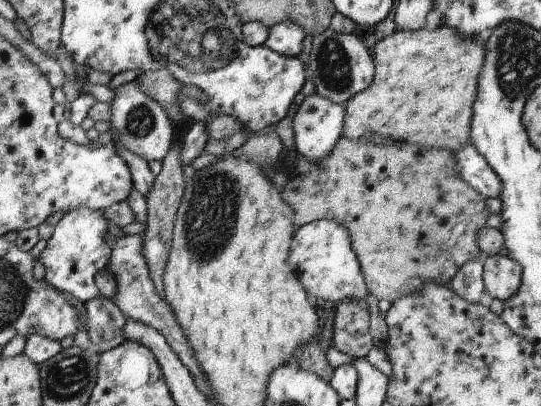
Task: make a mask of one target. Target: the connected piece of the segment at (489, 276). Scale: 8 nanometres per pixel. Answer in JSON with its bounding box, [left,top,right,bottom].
[483,255,523,301]

